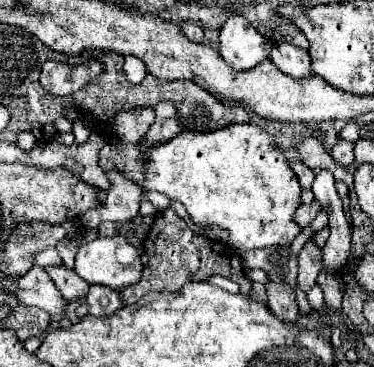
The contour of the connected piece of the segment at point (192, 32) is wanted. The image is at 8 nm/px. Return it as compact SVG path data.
M185 21L181 27L183 27L183 31L185 31L185 35L187 35L189 39L193 39L193 41L197 41L197 43L203 41L203 27L197 27L197 23Z

